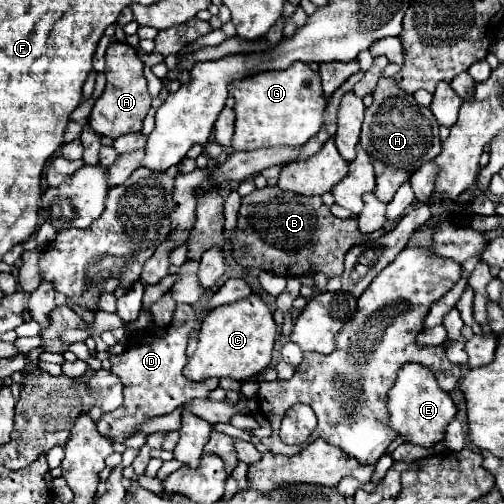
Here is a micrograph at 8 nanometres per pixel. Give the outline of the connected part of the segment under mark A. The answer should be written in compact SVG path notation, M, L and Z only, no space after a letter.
M113 41L107 47L105 63L107 63L107 69L105 69L107 85L105 85L103 95L95 101L95 107L89 115L89 125L93 127L95 133L115 139L123 133L131 133L131 131L141 129L143 119L151 107L151 95L147 91L147 79L143 75L143 63L131 45L121 43L121 41Z

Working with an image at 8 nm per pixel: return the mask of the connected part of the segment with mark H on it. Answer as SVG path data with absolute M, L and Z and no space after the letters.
M381 77L377 89L373 91L373 103L365 109L361 145L369 153L375 167L375 195L389 203L405 179L409 179L425 161L431 161L439 155L439 125L431 109L419 105L411 93L397 85L393 77Z

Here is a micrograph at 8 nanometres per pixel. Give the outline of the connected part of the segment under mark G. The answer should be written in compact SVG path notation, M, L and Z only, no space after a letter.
M293 63L285 71L257 73L257 77L247 77L233 81L229 85L229 95L235 99L235 135L233 149L237 145L303 145L313 135L319 133L323 125L323 111L327 99L323 97L321 77L307 63Z

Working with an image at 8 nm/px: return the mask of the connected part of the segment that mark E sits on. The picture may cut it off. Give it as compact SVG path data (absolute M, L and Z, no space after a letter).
M405 363L399 373L395 385L389 389L389 425L399 433L405 435L409 443L431 447L439 439L443 439L445 427L455 417L457 409L447 391L439 387L435 373L419 363Z

